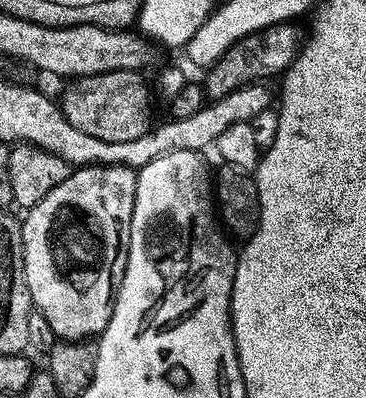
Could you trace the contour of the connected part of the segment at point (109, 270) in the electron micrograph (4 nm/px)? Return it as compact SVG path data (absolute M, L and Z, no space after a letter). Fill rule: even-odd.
M94 165L90 168L78 168L43 203L39 203L34 209L28 210L23 221L23 243L25 244L25 270L27 271L27 287L31 291L36 312L45 316L45 321L49 324L49 329L54 333L54 338L62 341L87 341L100 338L102 333L107 331L107 327L113 318L113 307L117 304L117 291L120 289L127 263L129 262L129 248L131 247L131 219L135 219L135 195L137 194L137 174L138 170L130 169L127 166L107 166Z

